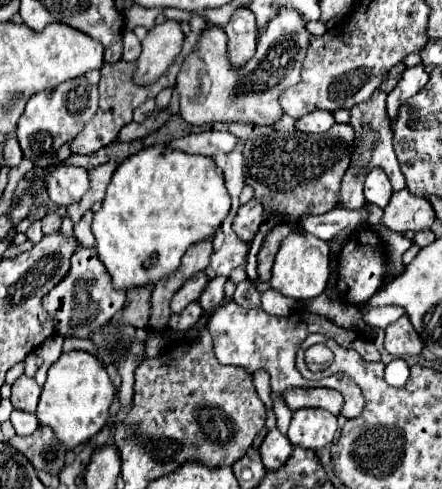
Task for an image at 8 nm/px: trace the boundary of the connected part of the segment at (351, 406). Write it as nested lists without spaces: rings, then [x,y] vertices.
[[[332,375],[328,379],[322,379],[322,381],[316,381],[318,387],[328,387],[328,389],[336,389],[344,395],[344,417],[346,419],[352,419],[352,417],[358,417],[362,411],[364,411],[364,397],[362,397],[362,391],[360,387],[354,383],[350,377],[344,377],[344,375]]]

